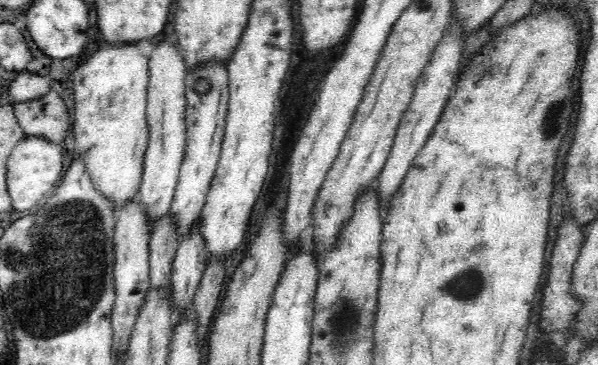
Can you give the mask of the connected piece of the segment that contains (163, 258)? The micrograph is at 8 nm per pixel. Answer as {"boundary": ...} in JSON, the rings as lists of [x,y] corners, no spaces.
{"boundary":[[[169,211],[155,224],[149,241],[150,288],[167,288],[172,284],[172,265],[178,243],[175,242],[174,227],[170,224]]]}

